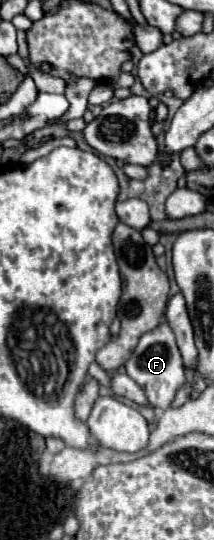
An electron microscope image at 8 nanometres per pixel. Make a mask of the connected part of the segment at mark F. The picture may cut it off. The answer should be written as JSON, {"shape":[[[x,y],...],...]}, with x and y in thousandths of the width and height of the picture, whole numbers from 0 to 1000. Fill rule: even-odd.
{"shape":[[[757,596],[748,604],[729,604],[720,611],[682,615],[654,626],[626,656],[589,670],[589,693],[673,719],[673,726],[692,730],[692,741],[720,756],[776,759],[794,752],[822,722],[869,707],[869,693],[860,693],[860,674],[850,674],[832,641],[822,641],[813,615],[776,596]]]}

